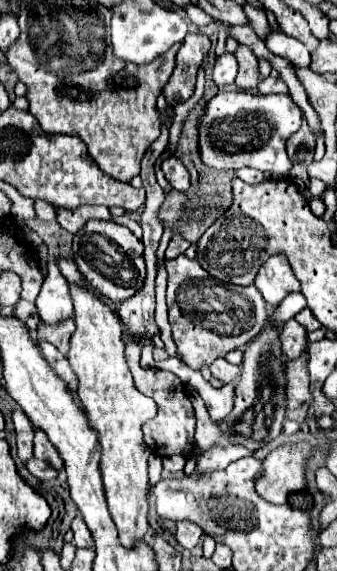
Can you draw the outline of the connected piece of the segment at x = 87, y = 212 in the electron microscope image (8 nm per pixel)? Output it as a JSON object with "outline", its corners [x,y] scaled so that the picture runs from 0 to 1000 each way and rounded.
{"outline":[[[243,361],[243,364],[226,364],[220,371],[166,364],[166,371],[172,371],[172,392],[214,410],[249,396],[249,385],[267,385],[267,382],[320,385],[326,382],[326,368],[315,361]]]}

